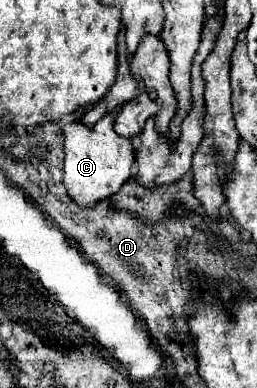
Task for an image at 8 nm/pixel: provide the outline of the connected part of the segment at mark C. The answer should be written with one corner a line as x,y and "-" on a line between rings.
109,112
103,116
95,126
87,128
79,124
77,114
71,124
63,128
65,136
65,166
63,166
63,184
69,192
69,196
79,206
95,206
101,200
111,198
119,192
119,188
129,180
131,168
135,164
135,148
129,138
119,136
113,130
115,124
115,112

